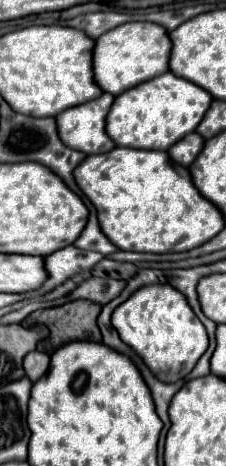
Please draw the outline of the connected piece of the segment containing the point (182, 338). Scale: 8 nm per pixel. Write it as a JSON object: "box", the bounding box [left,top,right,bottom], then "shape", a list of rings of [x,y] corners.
{"box":[111,284,209,382],"shape":[[[151,284],[133,292],[121,306],[115,308],[111,322],[121,340],[127,342],[163,382],[185,378],[209,344],[205,326],[197,320],[185,296],[167,284]]]}

